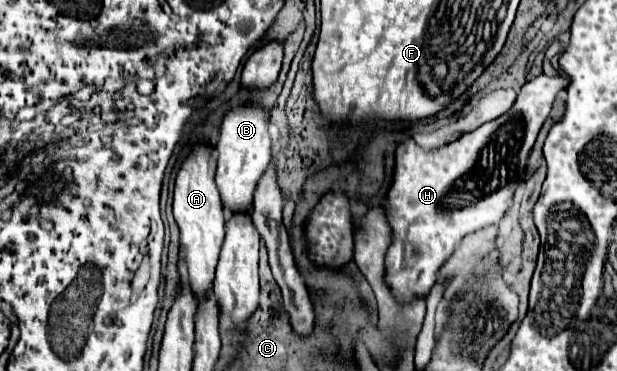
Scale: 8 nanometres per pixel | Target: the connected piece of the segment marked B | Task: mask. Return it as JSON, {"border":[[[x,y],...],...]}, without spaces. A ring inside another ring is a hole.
{"border":[[[244,105],[226,113],[218,139],[218,169],[216,185],[222,197],[226,215],[248,213],[254,203],[254,191],[262,173],[270,165],[270,135],[268,135],[268,115],[254,105]]]}

